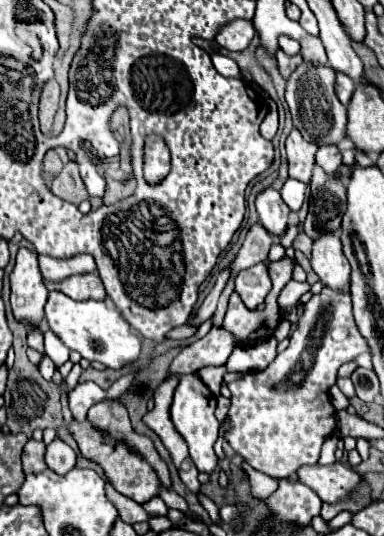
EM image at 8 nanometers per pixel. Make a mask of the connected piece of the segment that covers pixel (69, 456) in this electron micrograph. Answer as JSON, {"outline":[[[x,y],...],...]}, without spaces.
{"outline":[[[54,439],[50,445],[48,445],[48,451],[46,451],[46,465],[56,471],[58,475],[64,475],[68,473],[74,465],[76,465],[76,451],[66,445],[62,439]]]}

